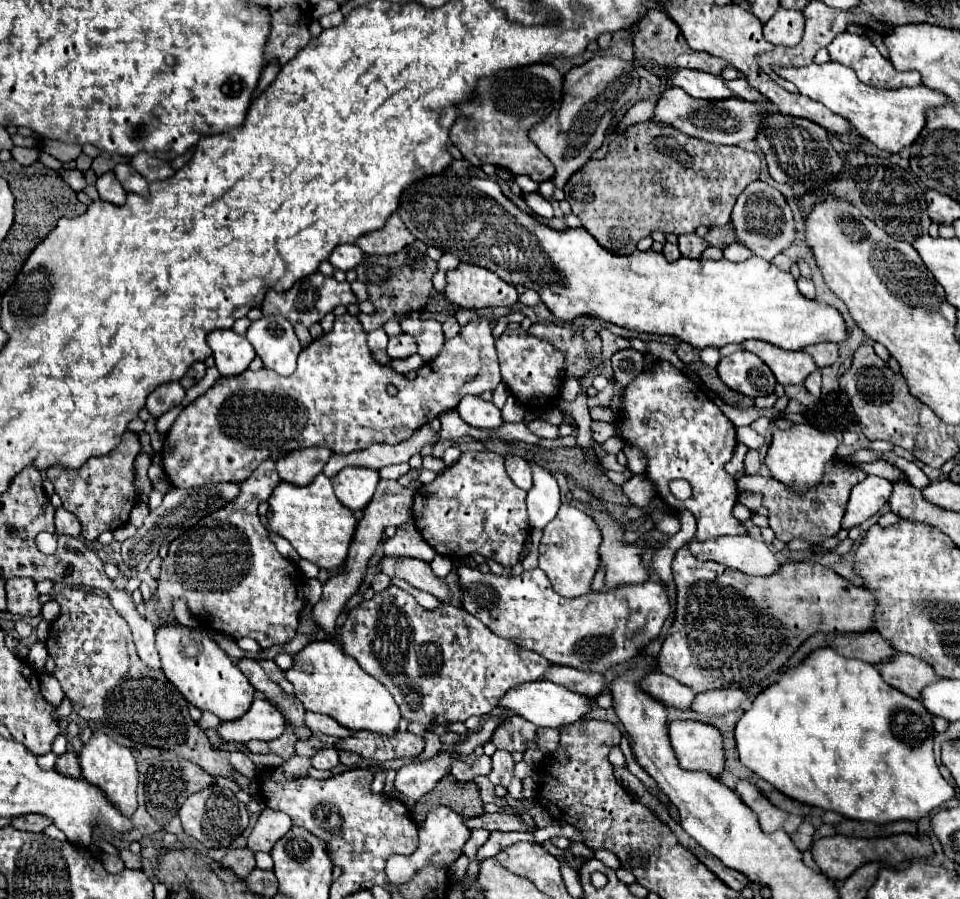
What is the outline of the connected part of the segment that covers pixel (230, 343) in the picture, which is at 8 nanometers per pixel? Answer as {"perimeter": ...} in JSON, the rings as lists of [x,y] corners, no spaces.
{"perimeter":[[[214,330],[206,336],[206,340],[214,352],[216,368],[222,376],[242,374],[256,356],[246,336],[240,336],[234,330]]]}

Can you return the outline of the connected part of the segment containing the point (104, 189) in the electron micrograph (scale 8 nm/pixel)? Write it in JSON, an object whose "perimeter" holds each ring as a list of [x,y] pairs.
{"perimeter":[[[106,172],[106,174],[98,176],[96,190],[98,190],[100,198],[106,200],[106,202],[112,202],[112,204],[120,206],[126,200],[126,190],[116,182],[116,178],[114,178],[112,172]]]}

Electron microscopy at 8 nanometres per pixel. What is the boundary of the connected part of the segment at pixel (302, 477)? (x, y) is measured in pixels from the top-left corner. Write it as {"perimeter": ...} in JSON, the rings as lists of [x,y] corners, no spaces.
{"perimeter":[[[304,448],[298,452],[290,452],[276,462],[276,472],[282,482],[306,486],[314,480],[316,474],[320,474],[330,456],[330,448]]]}

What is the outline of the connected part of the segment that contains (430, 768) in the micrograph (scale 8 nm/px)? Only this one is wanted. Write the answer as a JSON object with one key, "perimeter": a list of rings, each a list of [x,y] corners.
{"perimeter":[[[440,752],[440,756],[434,756],[426,762],[408,762],[396,772],[396,790],[402,792],[412,802],[420,800],[426,792],[430,792],[444,774],[448,774],[452,754]]]}

